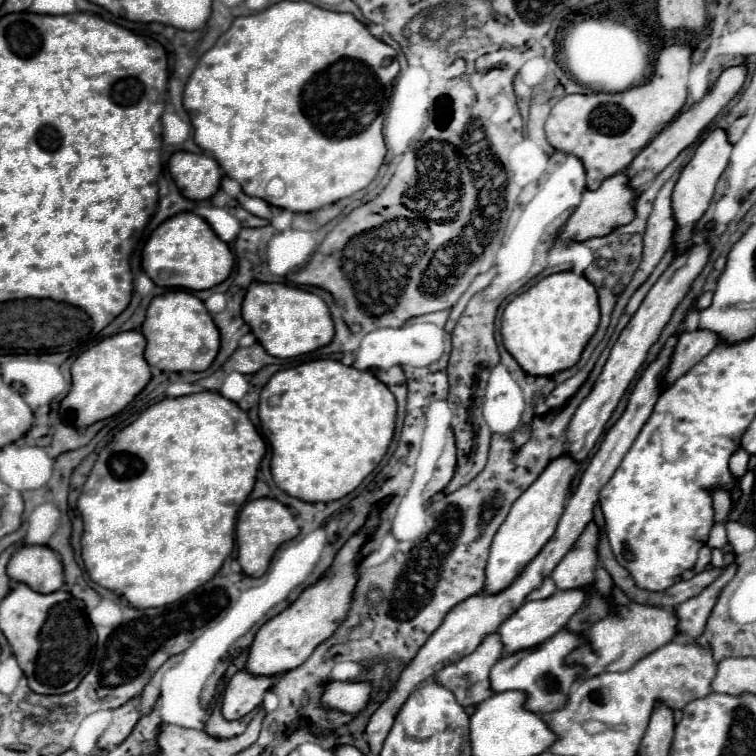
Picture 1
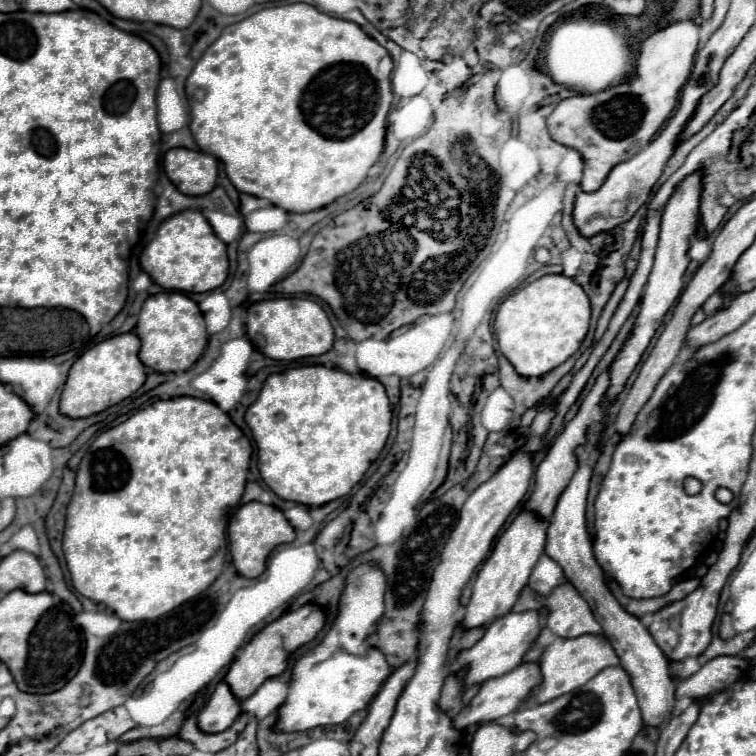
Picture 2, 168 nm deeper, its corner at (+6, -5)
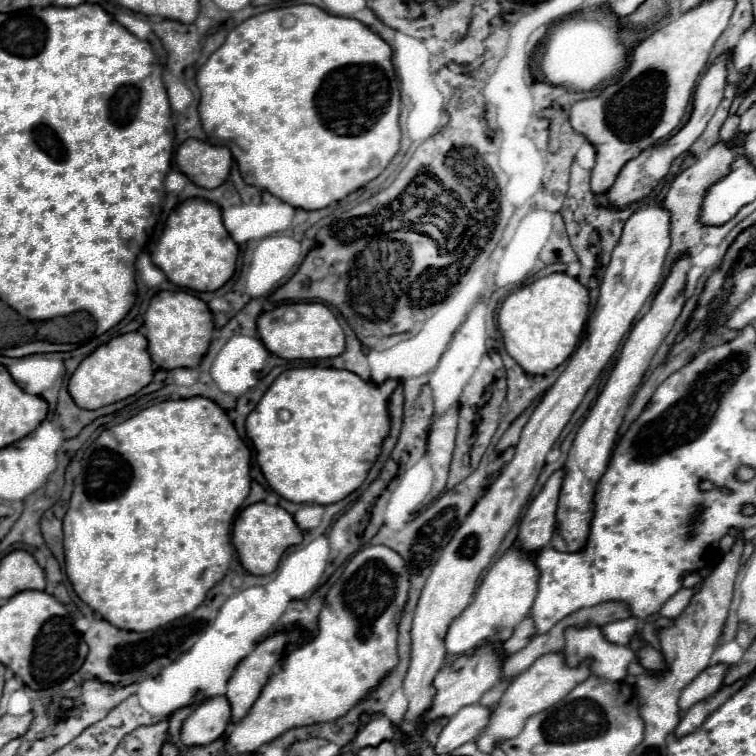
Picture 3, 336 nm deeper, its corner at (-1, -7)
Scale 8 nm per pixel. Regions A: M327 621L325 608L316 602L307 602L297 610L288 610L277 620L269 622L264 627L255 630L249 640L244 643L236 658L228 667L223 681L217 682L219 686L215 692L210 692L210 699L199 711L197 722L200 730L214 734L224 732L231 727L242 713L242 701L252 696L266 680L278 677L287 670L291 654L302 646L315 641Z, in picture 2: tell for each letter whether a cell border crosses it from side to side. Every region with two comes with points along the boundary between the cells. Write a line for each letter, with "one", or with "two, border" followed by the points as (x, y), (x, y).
A: two, border (224, 680), (231, 691), (241, 701)

